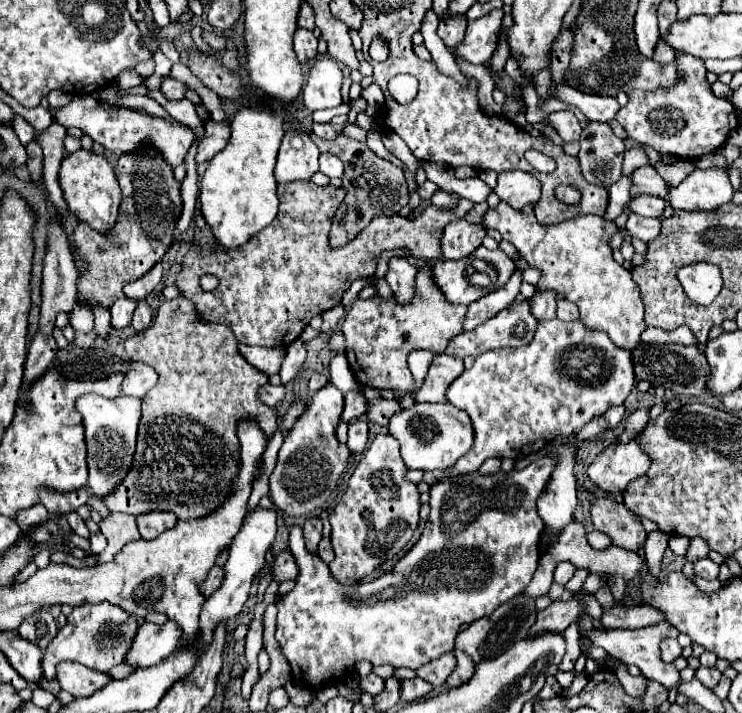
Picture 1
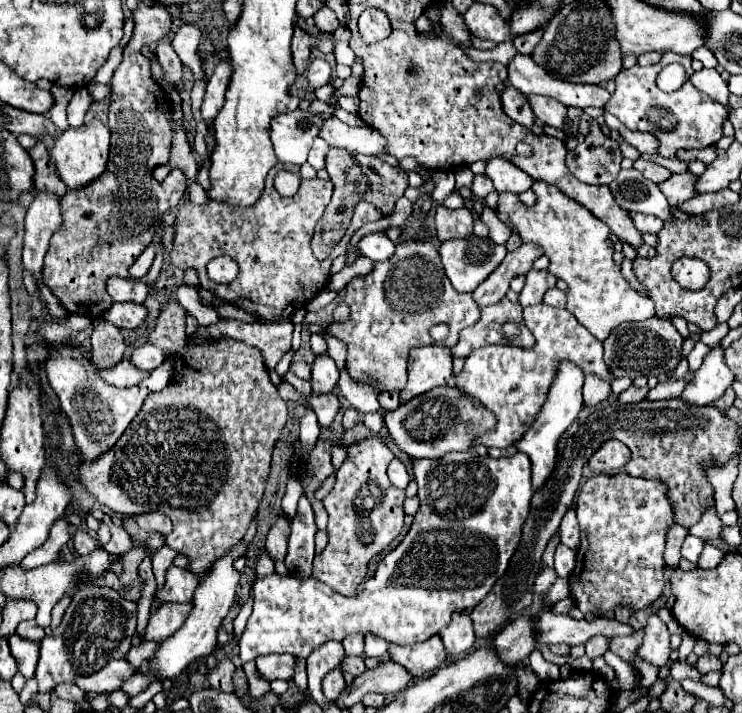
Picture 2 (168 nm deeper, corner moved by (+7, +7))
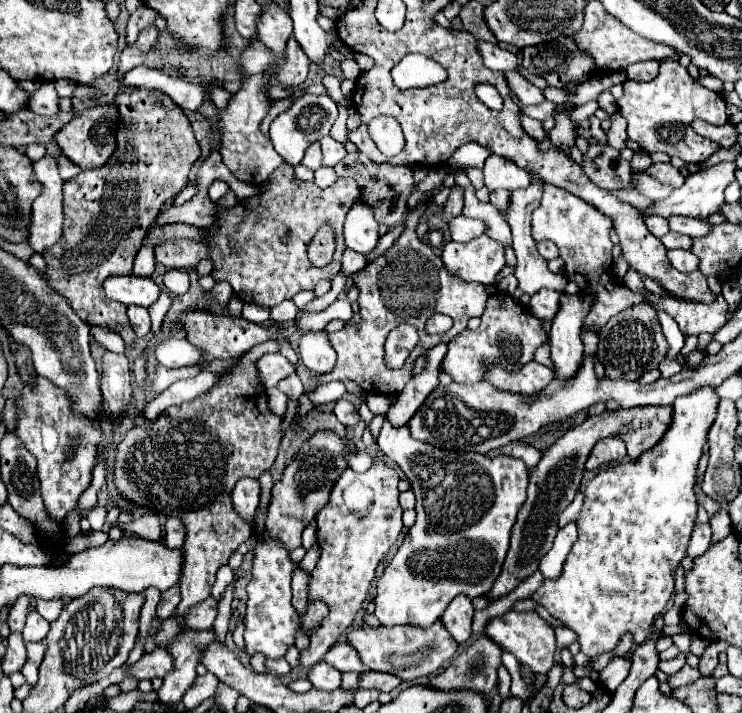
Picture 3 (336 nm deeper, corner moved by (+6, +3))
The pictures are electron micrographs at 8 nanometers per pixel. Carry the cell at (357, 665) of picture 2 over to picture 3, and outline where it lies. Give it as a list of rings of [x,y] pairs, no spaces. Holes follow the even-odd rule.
[[[341,640],[337,644],[333,644],[333,648],[329,648],[329,654],[325,654],[323,660],[327,664],[331,664],[333,668],[337,668],[339,672],[349,672],[349,670],[367,672],[365,664],[357,656],[355,648],[351,648],[347,642],[341,642]]]

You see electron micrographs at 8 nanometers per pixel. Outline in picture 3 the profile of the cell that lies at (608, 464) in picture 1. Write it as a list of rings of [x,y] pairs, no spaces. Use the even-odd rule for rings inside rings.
[[[605,438],[595,444],[593,452],[589,454],[589,460],[585,462],[585,468],[597,470],[597,468],[601,468],[609,462],[621,460],[625,456],[627,456],[627,450],[625,450],[625,442],[621,438]]]

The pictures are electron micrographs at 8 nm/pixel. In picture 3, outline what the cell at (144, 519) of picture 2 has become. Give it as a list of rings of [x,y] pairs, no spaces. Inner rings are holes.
[[[167,518],[165,522],[165,544],[169,548],[181,548],[185,540],[185,526],[181,524],[179,518]]]

